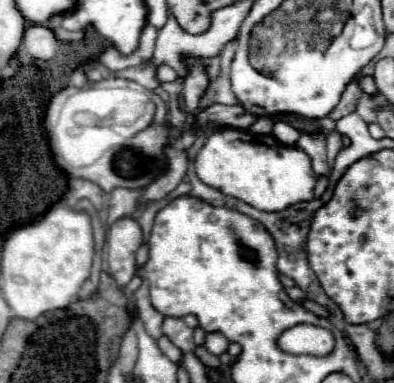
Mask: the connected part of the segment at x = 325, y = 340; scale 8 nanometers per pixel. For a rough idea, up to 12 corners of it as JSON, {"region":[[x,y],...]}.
{"region":[[300,323],[278,337],[286,353],[322,357],[334,349],[324,327]]}

